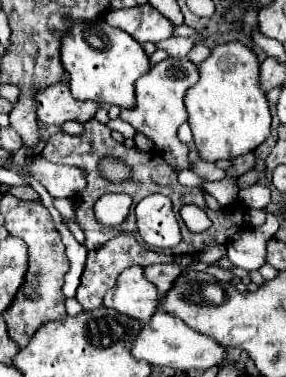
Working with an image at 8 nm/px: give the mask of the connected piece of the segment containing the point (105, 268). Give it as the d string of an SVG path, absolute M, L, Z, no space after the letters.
M120 234L114 240L106 242L106 246L102 246L100 250L90 250L88 252L88 260L86 260L86 268L82 274L82 282L76 290L76 300L84 306L84 310L96 310L102 306L102 298L104 294L114 286L118 274L128 268L128 266L148 266L150 264L164 264L164 262L172 262L172 256L166 254L156 254L144 246L140 246L132 236L128 234Z

